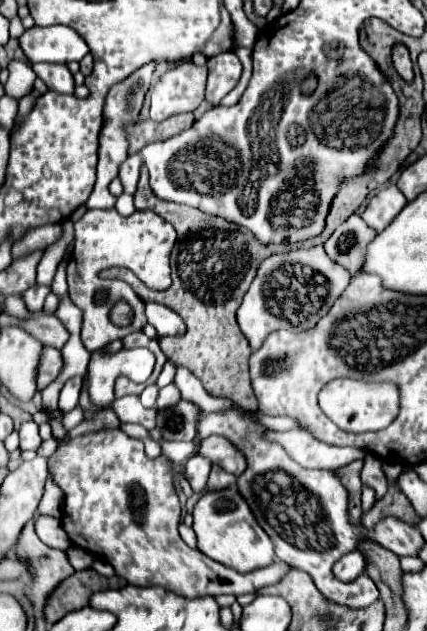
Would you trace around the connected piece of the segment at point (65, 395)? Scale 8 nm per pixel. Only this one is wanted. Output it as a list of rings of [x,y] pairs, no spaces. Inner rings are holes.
[[[70,383],[62,387],[60,391],[60,409],[66,413],[70,409],[74,409],[74,405],[78,403],[78,393],[80,393],[80,383]]]

